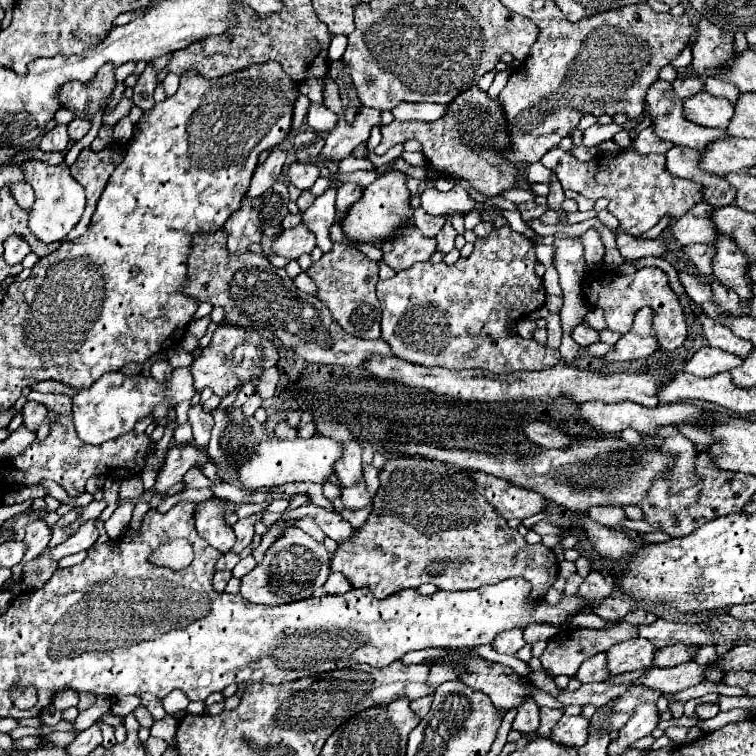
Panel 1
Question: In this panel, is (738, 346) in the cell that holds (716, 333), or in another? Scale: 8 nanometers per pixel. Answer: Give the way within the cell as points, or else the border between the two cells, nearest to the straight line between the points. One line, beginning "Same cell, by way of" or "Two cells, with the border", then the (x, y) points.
Same cell, by way of (728, 335)

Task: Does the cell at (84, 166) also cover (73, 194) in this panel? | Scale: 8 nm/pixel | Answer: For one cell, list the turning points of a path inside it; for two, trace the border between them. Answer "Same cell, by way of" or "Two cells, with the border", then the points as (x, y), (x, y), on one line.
Two cells, with the border (63, 242), (64, 238), (78, 224), (84, 211), (86, 211), (85, 189), (70, 173), (70, 167)

